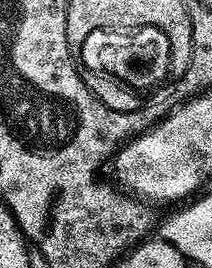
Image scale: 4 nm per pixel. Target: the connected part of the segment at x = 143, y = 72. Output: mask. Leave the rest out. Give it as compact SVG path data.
M146 26L127 32L94 31L86 37L85 47L88 66L94 73L116 73L117 80L132 90L148 90L170 74L170 40L158 27Z

